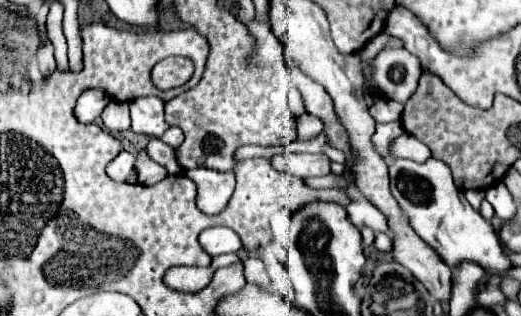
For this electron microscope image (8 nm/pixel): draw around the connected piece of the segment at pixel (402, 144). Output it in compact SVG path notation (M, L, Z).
M403 133L403 135L397 137L397 139L393 139L389 153L391 153L393 159L405 157L405 159L413 159L413 161L425 161L425 159L431 155L431 151L429 151L427 145L423 145L421 141L413 139L413 137L407 135L407 133Z

